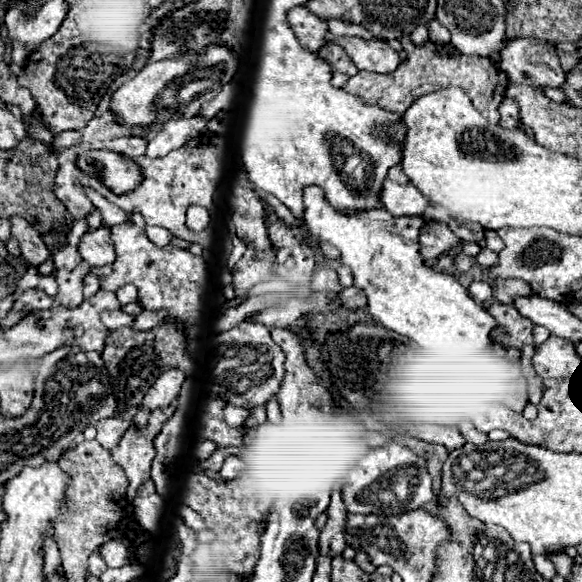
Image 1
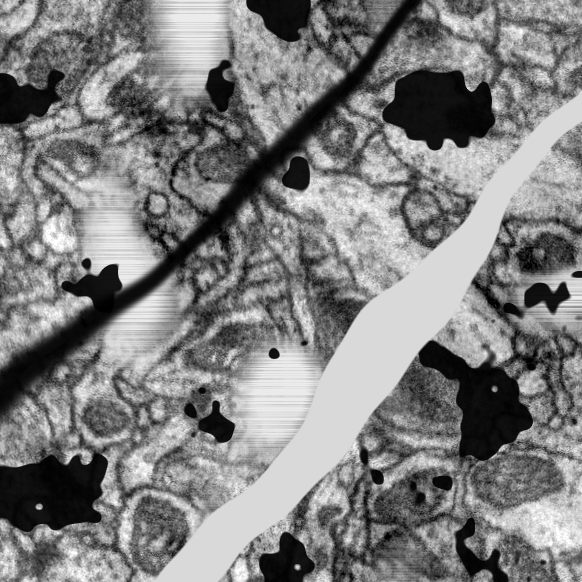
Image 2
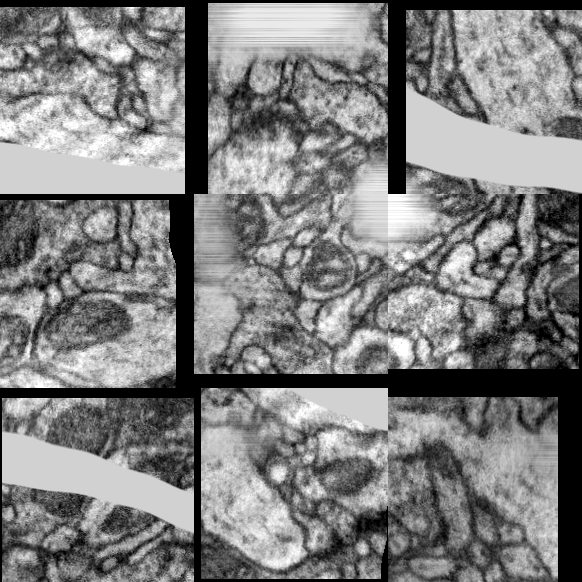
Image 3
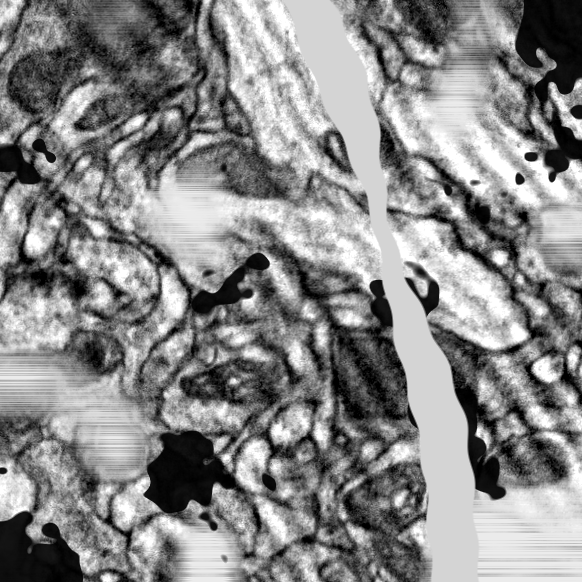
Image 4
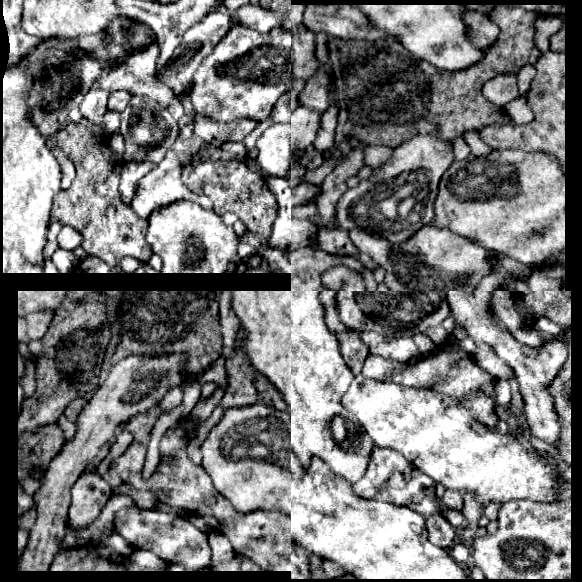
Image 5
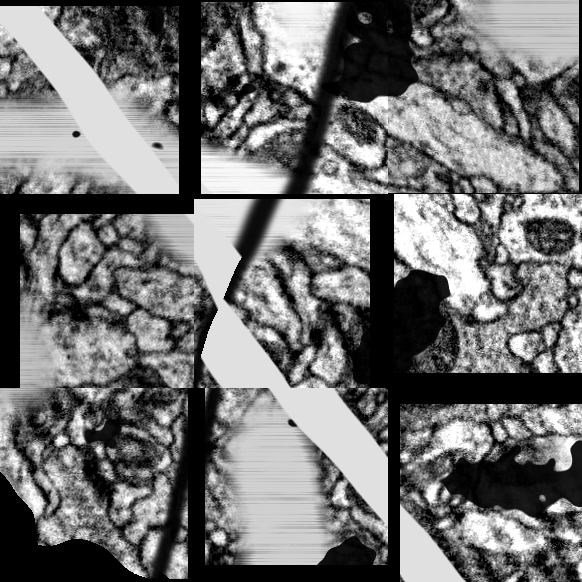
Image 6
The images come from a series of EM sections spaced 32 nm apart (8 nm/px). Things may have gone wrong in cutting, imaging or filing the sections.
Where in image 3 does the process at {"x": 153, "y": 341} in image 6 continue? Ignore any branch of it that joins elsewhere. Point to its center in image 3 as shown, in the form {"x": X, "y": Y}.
{"x": 314, "y": 141}

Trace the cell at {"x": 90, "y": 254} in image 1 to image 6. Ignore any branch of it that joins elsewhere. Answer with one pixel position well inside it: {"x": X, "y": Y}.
{"x": 81, "y": 251}

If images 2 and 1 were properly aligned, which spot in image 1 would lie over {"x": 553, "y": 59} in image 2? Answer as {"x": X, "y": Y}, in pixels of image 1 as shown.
{"x": 559, "y": 73}

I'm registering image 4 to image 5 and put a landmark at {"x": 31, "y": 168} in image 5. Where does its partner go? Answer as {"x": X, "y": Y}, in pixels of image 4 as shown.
{"x": 6, "y": 483}

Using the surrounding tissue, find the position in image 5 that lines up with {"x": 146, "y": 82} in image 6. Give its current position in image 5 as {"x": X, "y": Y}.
{"x": 149, "y": 365}

